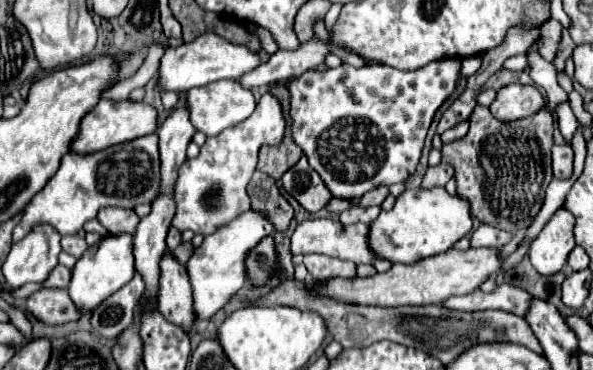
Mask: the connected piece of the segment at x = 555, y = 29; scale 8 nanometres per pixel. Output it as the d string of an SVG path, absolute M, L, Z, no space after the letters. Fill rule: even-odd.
M553 18L541 26L543 46L541 46L539 54L541 54L547 62L553 62L555 56L557 56L559 42L561 42L561 32L563 32L563 26L561 26L557 20L553 20Z

